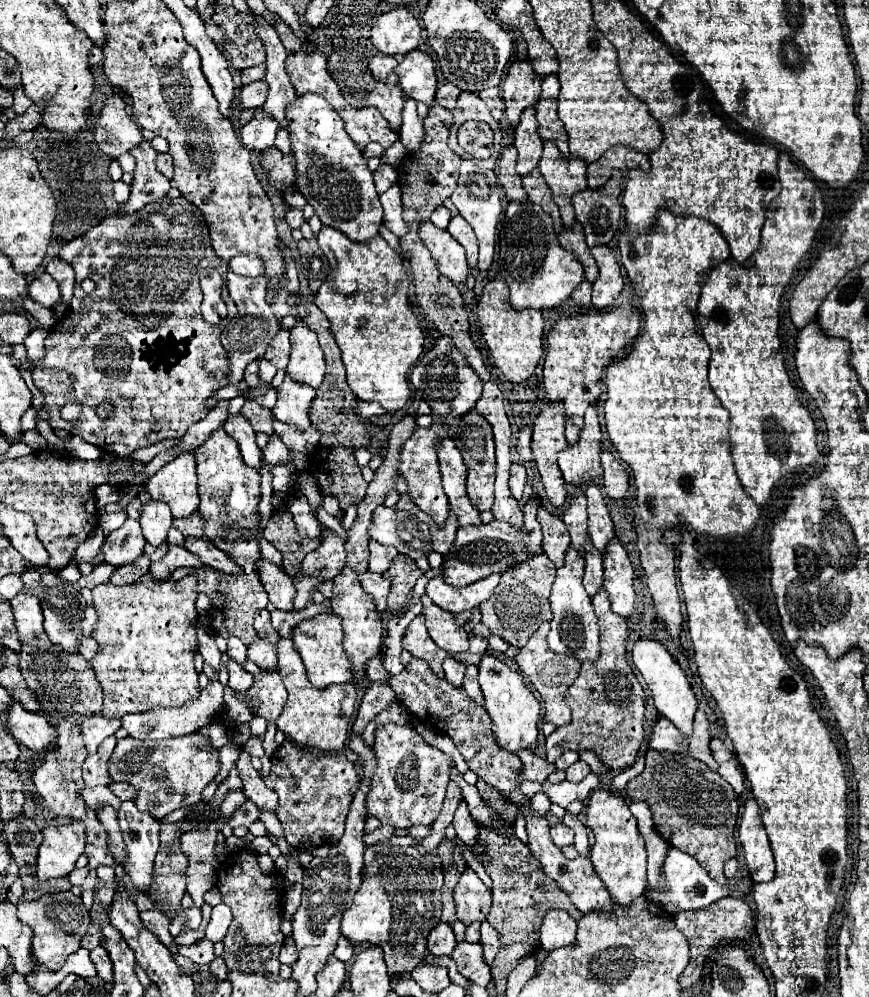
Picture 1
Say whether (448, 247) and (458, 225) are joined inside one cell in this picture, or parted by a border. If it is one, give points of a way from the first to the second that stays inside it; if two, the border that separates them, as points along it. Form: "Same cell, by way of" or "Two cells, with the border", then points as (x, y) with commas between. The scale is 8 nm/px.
Two cells, with the border (447, 229), (464, 247), (470, 269)

